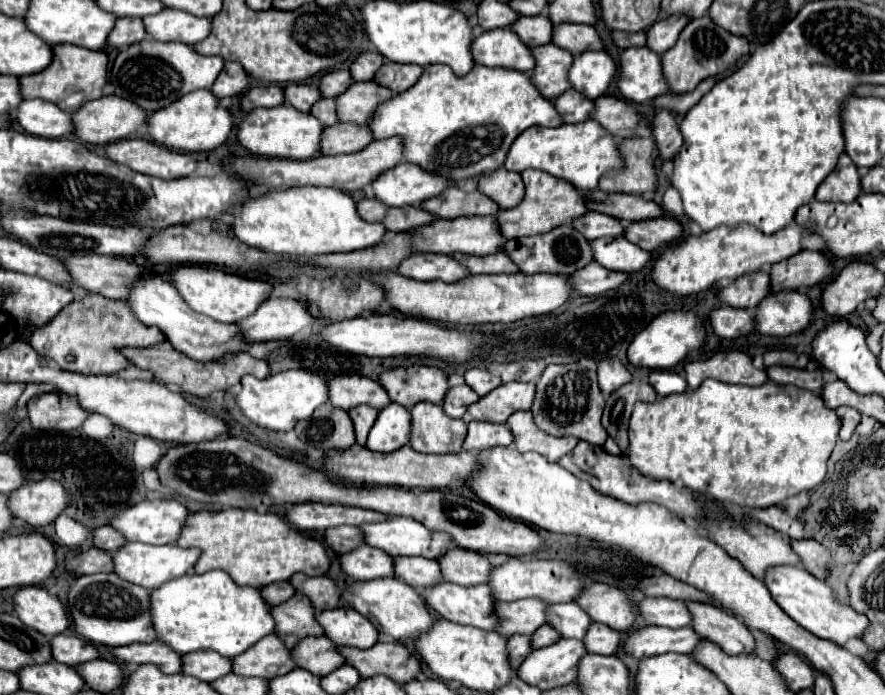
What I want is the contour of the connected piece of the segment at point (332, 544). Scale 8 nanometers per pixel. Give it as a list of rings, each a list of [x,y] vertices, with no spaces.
[[[332,527],[324,531],[324,543],[334,551],[334,553],[348,553],[362,545],[362,535],[358,527]]]

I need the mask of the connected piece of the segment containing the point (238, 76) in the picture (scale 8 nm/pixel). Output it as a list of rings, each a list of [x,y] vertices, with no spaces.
[[[226,63],[226,67],[222,69],[222,75],[218,75],[210,91],[218,99],[224,99],[232,95],[242,95],[248,89],[248,83],[250,83],[250,77],[242,67],[238,67],[238,63]]]

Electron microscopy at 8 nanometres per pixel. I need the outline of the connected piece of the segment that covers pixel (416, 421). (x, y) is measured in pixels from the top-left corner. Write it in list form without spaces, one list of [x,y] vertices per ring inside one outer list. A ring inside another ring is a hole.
[[[422,401],[412,407],[410,447],[420,453],[460,453],[466,439],[466,423],[452,419],[440,405]]]

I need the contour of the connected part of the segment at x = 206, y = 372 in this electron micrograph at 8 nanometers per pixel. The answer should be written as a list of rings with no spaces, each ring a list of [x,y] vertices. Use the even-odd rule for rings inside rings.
[[[168,341],[152,345],[152,347],[128,347],[128,349],[122,349],[122,353],[126,355],[126,359],[132,365],[136,365],[140,369],[146,369],[146,371],[152,371],[156,377],[160,377],[164,385],[178,387],[180,391],[196,395],[196,397],[210,397],[216,391],[226,391],[228,387],[240,383],[240,379],[246,373],[250,373],[250,375],[254,375],[258,379],[264,379],[264,377],[270,375],[268,363],[264,359],[254,359],[248,353],[226,357],[222,361],[200,363],[200,361],[194,361],[194,359],[186,357],[182,351],[176,351],[174,347],[170,347]]]

